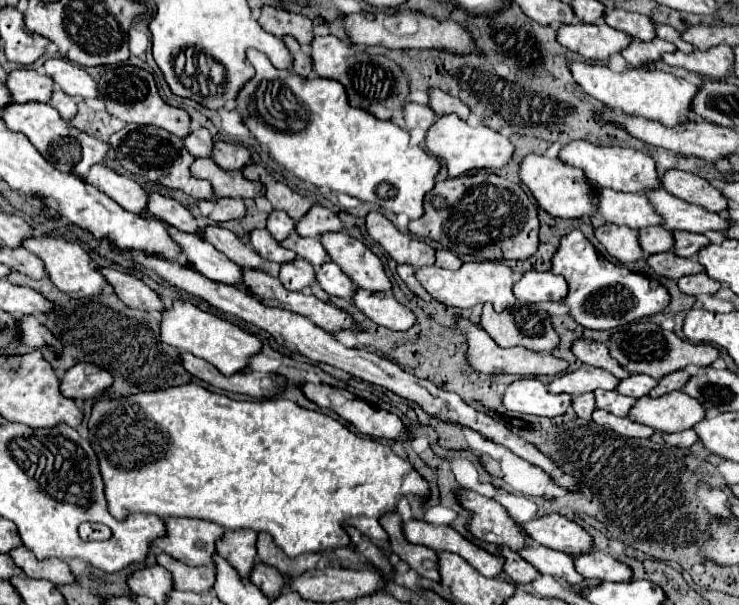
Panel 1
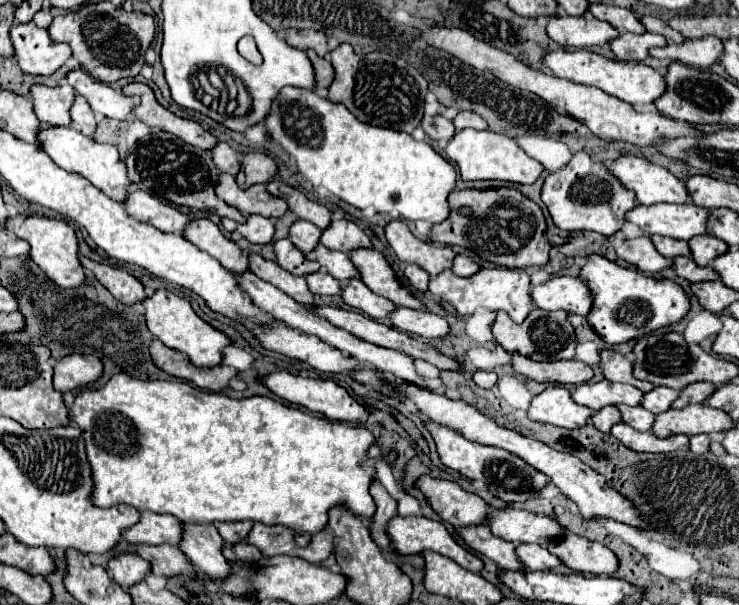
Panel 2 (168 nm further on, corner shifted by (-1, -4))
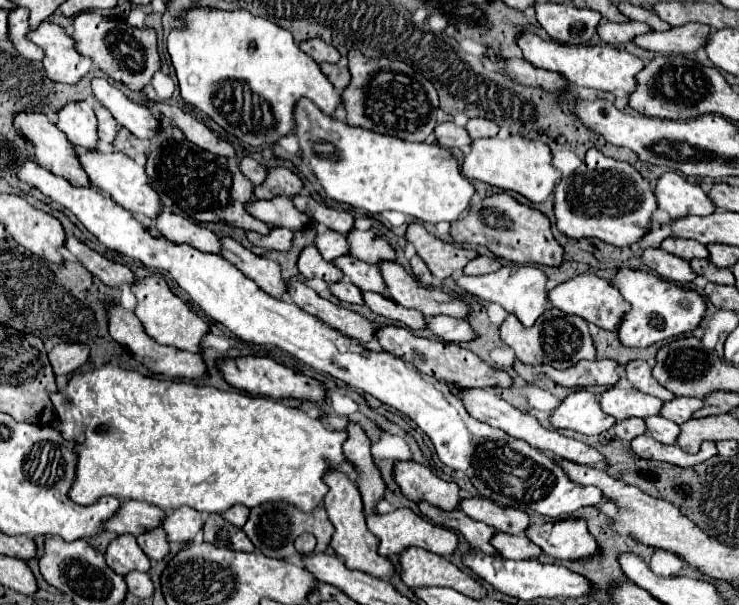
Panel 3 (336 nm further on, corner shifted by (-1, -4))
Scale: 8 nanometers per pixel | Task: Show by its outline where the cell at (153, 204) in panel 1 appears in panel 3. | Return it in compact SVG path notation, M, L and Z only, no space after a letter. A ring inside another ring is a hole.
M221 237L221 253L223 259L233 263L243 275L253 279L257 287L261 287L265 293L273 297L281 297L285 293L283 287L283 275L275 261L263 259L249 249L245 249L241 243L237 243L233 237Z

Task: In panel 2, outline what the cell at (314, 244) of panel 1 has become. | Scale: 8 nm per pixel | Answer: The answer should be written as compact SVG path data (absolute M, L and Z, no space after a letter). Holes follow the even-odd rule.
M319 245L315 251L307 253L307 259L317 261L323 269L327 269L335 279L341 283L359 277L359 271L355 265L351 265L351 253L341 253L341 251L327 251L327 247Z

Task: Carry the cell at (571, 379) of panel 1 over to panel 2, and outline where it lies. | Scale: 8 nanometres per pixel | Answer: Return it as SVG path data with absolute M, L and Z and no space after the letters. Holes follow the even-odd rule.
M599 381L599 383L583 383L571 391L573 399L579 405L587 405L595 411L601 411L607 405L625 403L631 407L641 405L643 391L623 385L623 383L611 383L611 381Z

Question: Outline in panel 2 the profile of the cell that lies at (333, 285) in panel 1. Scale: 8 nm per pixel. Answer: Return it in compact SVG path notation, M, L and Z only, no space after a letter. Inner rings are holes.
M351 279L343 283L343 301L353 309L367 313L373 319L387 319L387 315L395 309L389 299L375 295L371 289L365 287L361 279Z

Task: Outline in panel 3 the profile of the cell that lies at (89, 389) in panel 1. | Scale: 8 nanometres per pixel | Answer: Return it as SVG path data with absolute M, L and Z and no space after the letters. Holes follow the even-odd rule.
M61 343L49 351L49 363L53 365L53 373L59 375L73 375L81 365L89 359L87 347L81 343Z

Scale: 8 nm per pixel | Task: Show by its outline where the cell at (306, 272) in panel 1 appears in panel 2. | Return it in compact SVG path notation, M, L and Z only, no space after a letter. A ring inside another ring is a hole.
M327 271L311 273L307 277L307 283L315 295L341 295L341 289L343 289L341 283L333 275L329 275Z

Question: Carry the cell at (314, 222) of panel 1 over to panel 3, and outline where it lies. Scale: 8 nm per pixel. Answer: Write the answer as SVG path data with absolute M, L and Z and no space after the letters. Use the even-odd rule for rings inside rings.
M351 229L345 235L345 239L349 243L349 255L353 255L355 259L361 259L367 263L377 263L379 259L395 261L393 247L387 241L383 241L381 237L377 237L373 231Z

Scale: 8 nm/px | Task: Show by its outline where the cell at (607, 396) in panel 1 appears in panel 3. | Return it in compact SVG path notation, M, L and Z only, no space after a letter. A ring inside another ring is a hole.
M651 415L645 417L645 427L647 427L647 435L651 435L653 439L673 445L675 443L675 435L679 435L679 425L671 423L669 419L661 417L661 415Z

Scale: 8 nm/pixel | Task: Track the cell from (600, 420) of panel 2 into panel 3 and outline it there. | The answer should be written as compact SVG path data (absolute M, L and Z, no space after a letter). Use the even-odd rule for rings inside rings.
M631 417L631 419L623 419L623 421L617 421L611 431L619 437L619 439L625 439L625 441L631 441L633 437L637 435L643 435L645 433L645 423L637 417Z

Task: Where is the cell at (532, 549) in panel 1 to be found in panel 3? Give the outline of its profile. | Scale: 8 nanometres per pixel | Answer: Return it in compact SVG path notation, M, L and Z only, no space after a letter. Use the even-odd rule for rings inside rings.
M495 533L495 537L493 537L491 543L499 551L499 555L503 555L505 559L513 559L513 561L535 559L535 557L541 555L541 549L535 543L531 543L531 539L527 535Z

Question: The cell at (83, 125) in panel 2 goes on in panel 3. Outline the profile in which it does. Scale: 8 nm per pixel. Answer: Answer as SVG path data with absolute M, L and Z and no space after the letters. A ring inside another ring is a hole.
M95 101L93 109L95 109L95 115L97 115L97 135L99 135L99 141L109 145L115 139L119 125L115 123L113 115L99 101Z

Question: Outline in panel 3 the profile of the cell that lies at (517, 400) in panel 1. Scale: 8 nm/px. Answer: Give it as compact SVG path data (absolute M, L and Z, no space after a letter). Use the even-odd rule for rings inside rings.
M585 389L571 391L559 403L559 407L555 407L549 421L557 429L573 429L585 435L603 433L615 423L611 415L605 415L601 411L597 397L593 393L587 393Z

